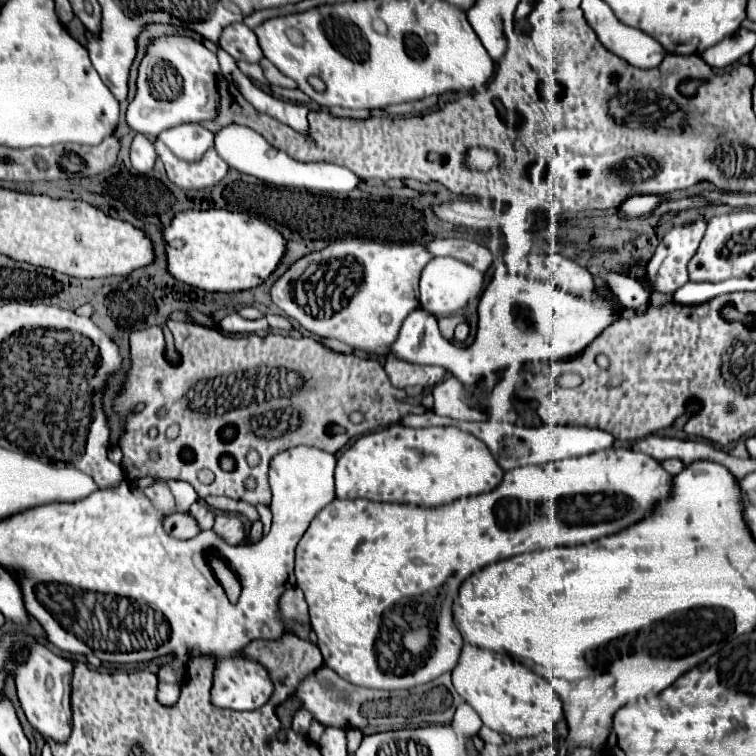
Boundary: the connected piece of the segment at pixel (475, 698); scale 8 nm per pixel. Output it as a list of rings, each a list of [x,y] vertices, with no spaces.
[[[464,645],[458,665],[452,671],[452,685],[460,697],[476,709],[482,723],[500,735],[514,739],[536,737],[550,731],[562,719],[562,701],[544,681],[524,665],[512,661],[508,655],[490,653],[472,645]]]

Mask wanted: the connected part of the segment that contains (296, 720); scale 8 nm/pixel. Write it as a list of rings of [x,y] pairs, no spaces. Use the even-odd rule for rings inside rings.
[[[300,707],[300,709],[294,713],[294,717],[292,717],[292,729],[294,729],[296,733],[306,733],[312,721],[314,721],[314,717],[312,717],[310,713],[306,713],[304,707]]]

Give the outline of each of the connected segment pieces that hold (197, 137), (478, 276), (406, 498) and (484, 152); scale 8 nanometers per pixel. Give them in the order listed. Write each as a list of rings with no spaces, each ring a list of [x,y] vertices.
[[[184,123],[168,129],[160,133],[160,139],[184,161],[200,161],[200,157],[214,145],[214,135],[198,123]]]
[[[434,257],[432,261],[428,261],[428,265],[420,275],[420,307],[432,313],[434,317],[458,313],[476,295],[476,289],[482,283],[482,279],[484,279],[484,273],[476,271],[468,263],[462,263],[452,257]]]
[[[390,425],[386,429],[362,435],[356,439],[336,461],[336,497],[340,499],[358,499],[366,497],[372,501],[390,501],[390,503],[416,503],[426,507],[446,505],[460,497],[480,495],[492,491],[502,481],[504,471],[488,453],[488,447],[478,437],[464,433],[456,427],[426,427],[412,429],[404,425]]]
[[[474,147],[468,151],[466,155],[466,165],[472,167],[472,169],[480,169],[480,171],[488,171],[492,167],[498,165],[498,157],[488,151],[488,149],[480,149],[480,147]]]

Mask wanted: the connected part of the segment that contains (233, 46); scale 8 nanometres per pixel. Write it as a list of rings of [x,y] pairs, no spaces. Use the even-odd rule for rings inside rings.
[[[232,23],[224,29],[220,37],[222,49],[226,49],[236,61],[248,61],[248,63],[258,63],[264,55],[258,45],[256,33],[246,27],[244,23]]]

